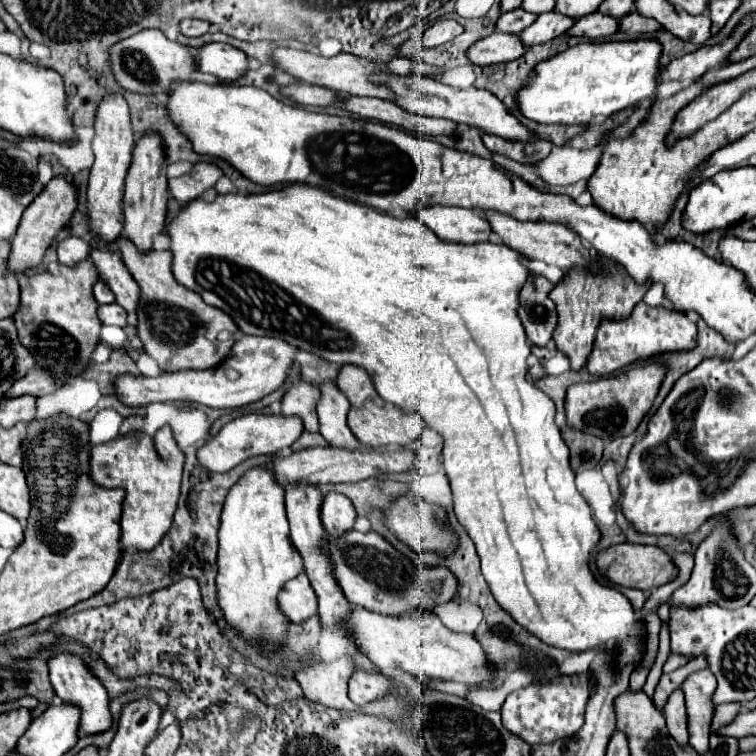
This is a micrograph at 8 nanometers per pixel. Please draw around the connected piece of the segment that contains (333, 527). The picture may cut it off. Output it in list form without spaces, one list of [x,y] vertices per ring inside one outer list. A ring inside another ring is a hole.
[[[332,491],[322,501],[320,519],[322,519],[326,533],[340,537],[340,533],[346,533],[348,529],[352,529],[354,519],[356,519],[356,511],[354,511],[352,501],[348,501],[348,497]]]

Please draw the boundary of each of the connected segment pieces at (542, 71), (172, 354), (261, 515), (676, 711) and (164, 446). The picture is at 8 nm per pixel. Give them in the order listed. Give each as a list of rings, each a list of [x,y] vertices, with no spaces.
[[[652,39],[578,43],[534,67],[532,79],[516,93],[518,109],[526,119],[542,125],[588,125],[594,117],[610,117],[642,99],[654,97],[660,53],[662,45]]]
[[[120,237],[108,249],[122,251],[124,263],[140,287],[138,301],[138,335],[142,339],[142,349],[152,359],[156,359],[162,371],[182,371],[182,369],[212,369],[224,361],[236,343],[236,323],[218,309],[204,303],[198,293],[188,293],[188,289],[176,285],[172,277],[172,255],[168,251],[136,253],[136,247]]]
[[[252,467],[228,491],[226,501],[224,501],[218,541],[220,541],[220,549],[218,549],[216,587],[218,587],[220,607],[224,611],[226,621],[232,627],[236,627],[244,637],[260,639],[264,643],[272,641],[266,649],[276,649],[288,625],[288,619],[278,609],[276,593],[284,587],[284,581],[290,581],[292,577],[302,573],[304,565],[302,565],[302,557],[298,549],[292,545],[292,539],[290,539],[290,527],[288,527],[286,509],[284,509],[284,487],[276,481],[272,469]]]
[[[676,689],[666,707],[664,707],[664,719],[668,725],[668,731],[672,733],[672,739],[678,741],[680,747],[688,741],[688,717],[686,717],[686,703],[684,703],[684,693]]]
[[[164,425],[154,435],[154,441],[146,433],[118,435],[108,443],[96,445],[96,461],[90,461],[90,465],[92,465],[92,479],[98,485],[108,489],[116,487],[126,489],[124,511],[122,511],[122,547],[154,549],[160,537],[164,537],[164,533],[168,533],[172,525],[172,515],[176,511],[180,496],[184,453],[176,445],[172,429]]]

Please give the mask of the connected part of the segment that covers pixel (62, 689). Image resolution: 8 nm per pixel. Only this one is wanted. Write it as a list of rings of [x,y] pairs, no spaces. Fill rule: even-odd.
[[[56,655],[48,663],[50,667],[50,681],[54,687],[56,697],[60,697],[62,703],[76,705],[80,709],[80,733],[82,735],[96,735],[104,733],[112,727],[112,715],[110,715],[110,697],[102,683],[90,673],[90,669],[82,663],[80,657],[76,655]]]

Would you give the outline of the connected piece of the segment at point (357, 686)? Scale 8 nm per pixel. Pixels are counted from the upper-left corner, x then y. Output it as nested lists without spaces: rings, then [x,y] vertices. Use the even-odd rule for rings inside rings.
[[[360,667],[350,679],[350,699],[356,705],[364,705],[368,701],[376,701],[382,695],[386,695],[390,691],[390,687],[392,687],[392,683],[386,677]]]

